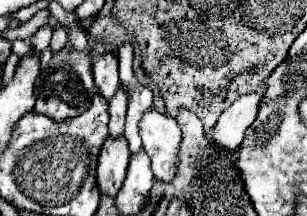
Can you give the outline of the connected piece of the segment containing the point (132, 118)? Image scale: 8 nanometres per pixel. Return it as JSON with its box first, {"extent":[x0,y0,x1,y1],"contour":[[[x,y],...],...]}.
{"extent":[124,85,152,153],"contour":[[[138,85],[128,101],[128,115],[126,115],[126,131],[124,137],[128,141],[130,153],[140,153],[142,151],[142,139],[138,137],[138,121],[142,119],[142,113],[152,107],[152,91],[148,87]]]}

